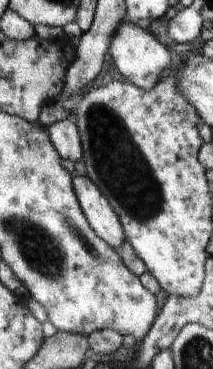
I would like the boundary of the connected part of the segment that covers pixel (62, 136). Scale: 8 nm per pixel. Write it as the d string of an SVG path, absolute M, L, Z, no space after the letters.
M64 119L46 127L48 138L61 158L70 162L82 160L82 143L74 120Z

